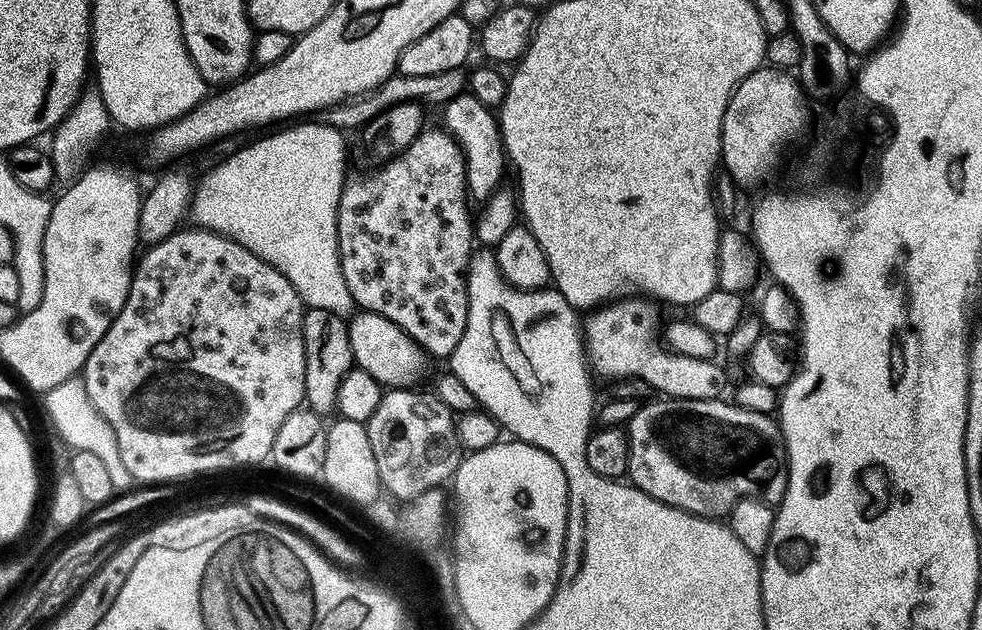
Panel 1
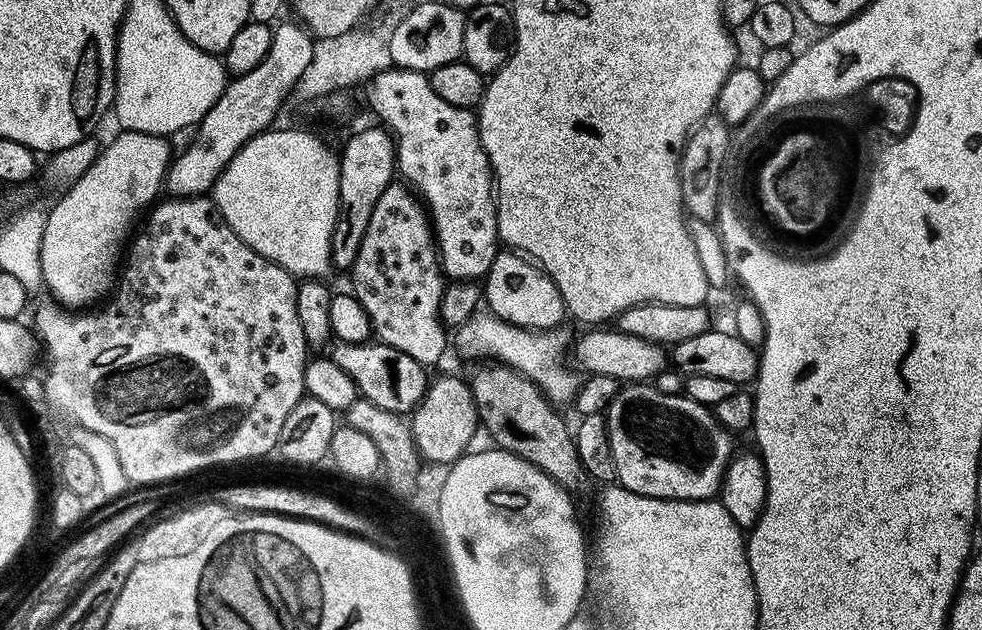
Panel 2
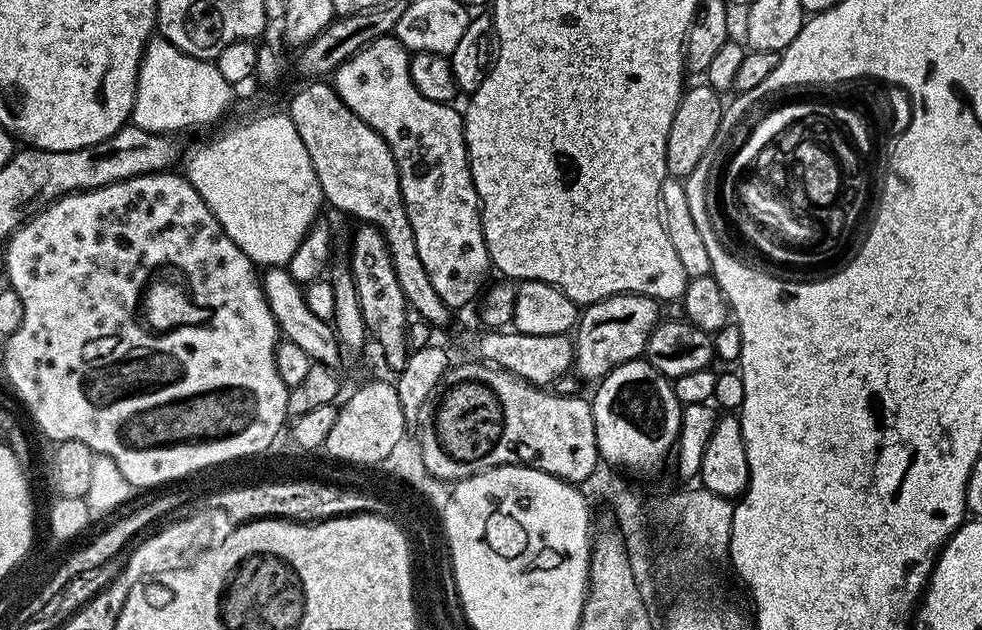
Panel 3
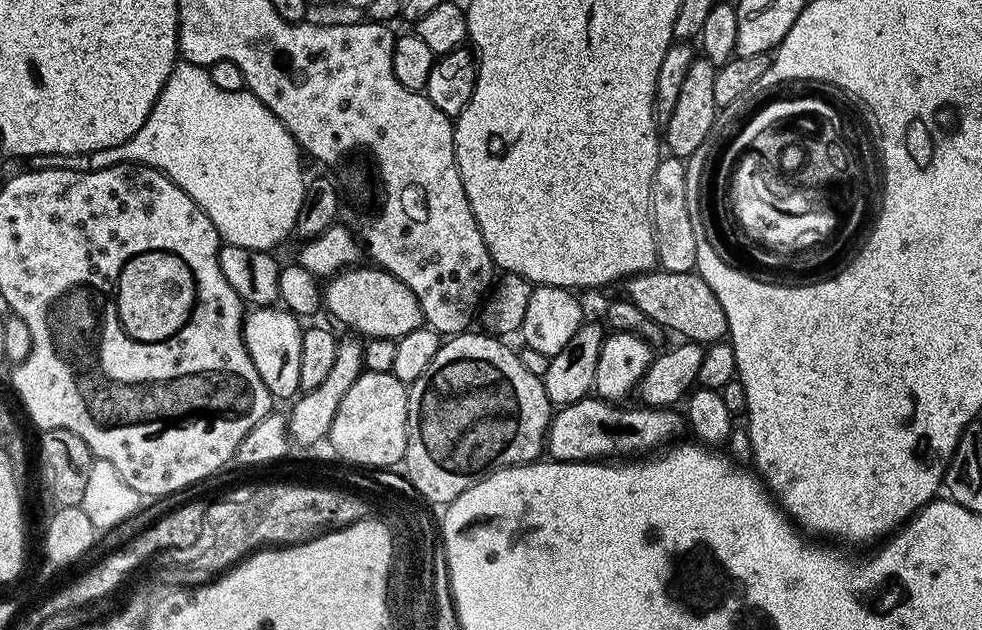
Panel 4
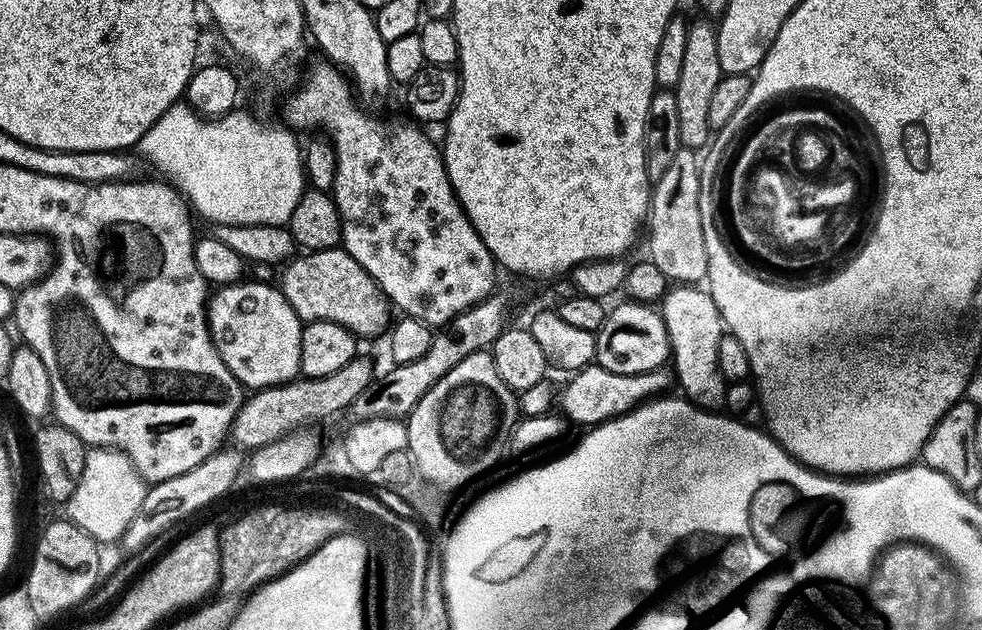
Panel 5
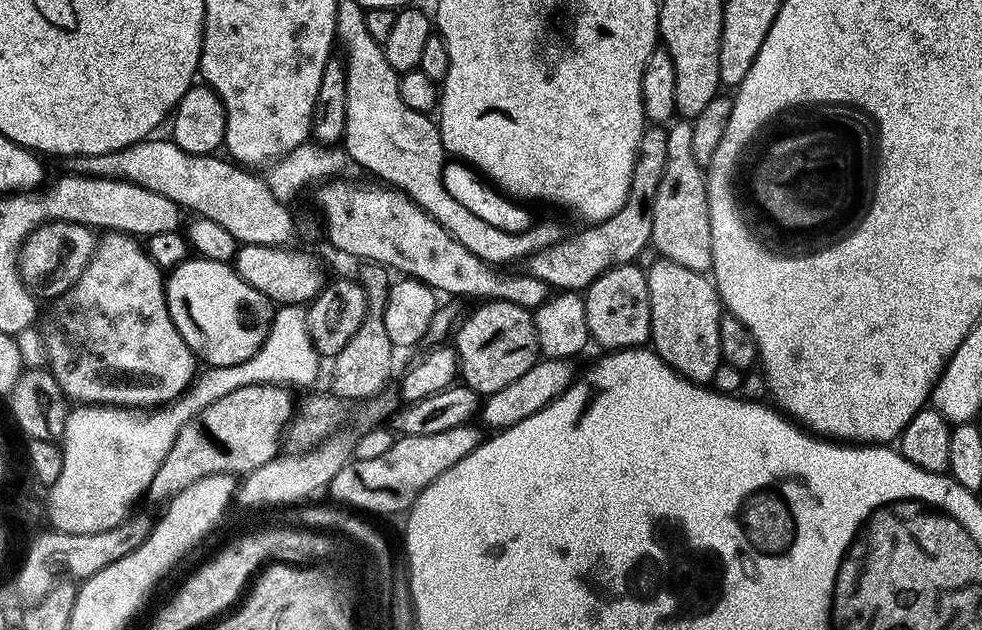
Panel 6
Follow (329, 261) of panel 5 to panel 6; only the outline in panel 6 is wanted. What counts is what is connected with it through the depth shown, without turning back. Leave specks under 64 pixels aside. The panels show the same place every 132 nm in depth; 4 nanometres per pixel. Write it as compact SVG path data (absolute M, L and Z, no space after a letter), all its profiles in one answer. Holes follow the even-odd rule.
M240 244L234 267L243 280L250 282L273 305L307 305L324 289L324 268L316 256L308 252L291 252L291 247L275 244Z

